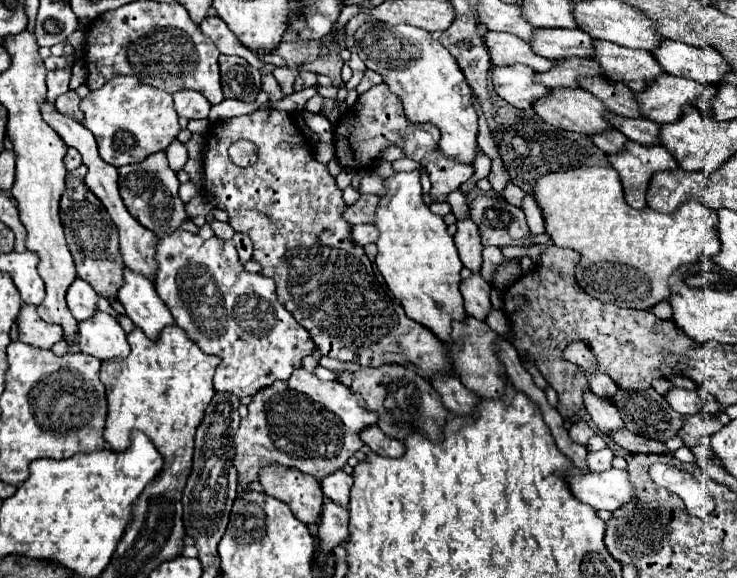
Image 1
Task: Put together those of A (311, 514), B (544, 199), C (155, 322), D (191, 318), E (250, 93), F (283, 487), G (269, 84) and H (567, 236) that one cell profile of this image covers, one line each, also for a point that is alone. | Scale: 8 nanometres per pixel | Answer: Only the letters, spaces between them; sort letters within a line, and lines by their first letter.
A F
B H
C
D
E
G

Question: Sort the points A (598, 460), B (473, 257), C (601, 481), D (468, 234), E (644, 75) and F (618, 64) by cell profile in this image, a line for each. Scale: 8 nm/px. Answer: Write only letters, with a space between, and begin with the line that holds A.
A
B D
C
E F

